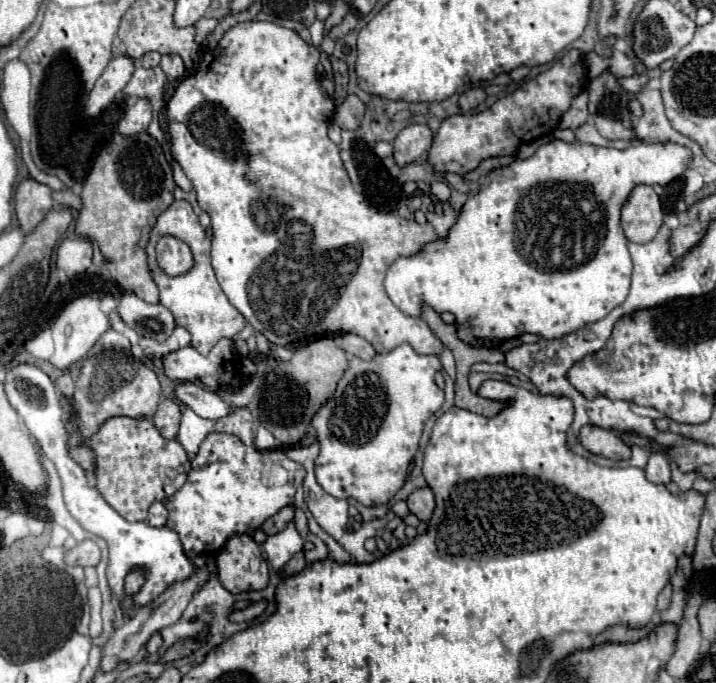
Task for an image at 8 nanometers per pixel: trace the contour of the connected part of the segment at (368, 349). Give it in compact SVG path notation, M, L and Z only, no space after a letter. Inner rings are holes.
M344 334L342 348L344 348L344 352L358 356L362 360L372 360L372 356L376 356L376 350L372 348L372 344L368 344L364 338L360 338L356 334Z

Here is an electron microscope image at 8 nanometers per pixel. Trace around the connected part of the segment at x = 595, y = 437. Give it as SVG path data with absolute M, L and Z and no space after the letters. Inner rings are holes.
M584 426L578 434L580 444L598 456L610 458L610 460L628 460L630 458L630 446L614 432L602 430L596 426Z

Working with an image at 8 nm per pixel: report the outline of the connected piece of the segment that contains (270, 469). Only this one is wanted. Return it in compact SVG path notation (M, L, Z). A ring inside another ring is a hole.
M212 434L200 444L196 458L192 460L192 470L188 474L186 484L166 498L162 504L168 510L166 526L180 536L184 554L194 558L198 554L214 556L224 548L226 540L234 534L252 536L266 518L276 514L280 508L294 504L294 494L304 480L302 464L290 460L282 450L256 450L254 446L246 446L238 436L232 434Z

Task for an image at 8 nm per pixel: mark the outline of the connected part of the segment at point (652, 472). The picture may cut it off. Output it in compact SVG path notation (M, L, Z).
M652 452L650 454L650 460L644 468L646 472L646 478L654 484L668 484L670 482L670 464L668 464L668 458L660 452Z

